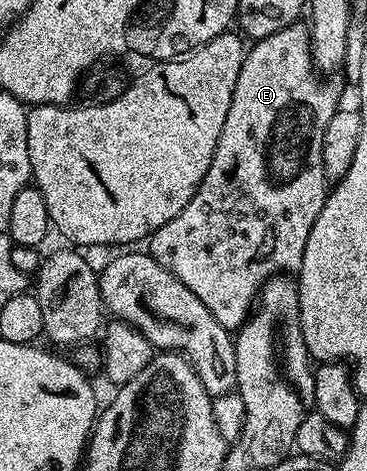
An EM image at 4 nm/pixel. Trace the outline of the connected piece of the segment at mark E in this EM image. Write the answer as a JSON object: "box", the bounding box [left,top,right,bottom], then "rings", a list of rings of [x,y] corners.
{"box":[148,25,340,332],"rings":[[[305,25],[272,32],[272,36],[259,38],[251,46],[254,47],[246,50],[240,76],[236,76],[232,104],[200,188],[180,216],[168,220],[148,239],[148,253],[188,284],[200,296],[200,304],[231,332],[246,323],[265,282],[283,272],[296,272],[302,266],[308,232],[312,232],[328,193],[324,164],[318,160],[324,148],[324,128],[340,109],[337,88],[318,79],[319,71],[310,56],[310,32]]]}

